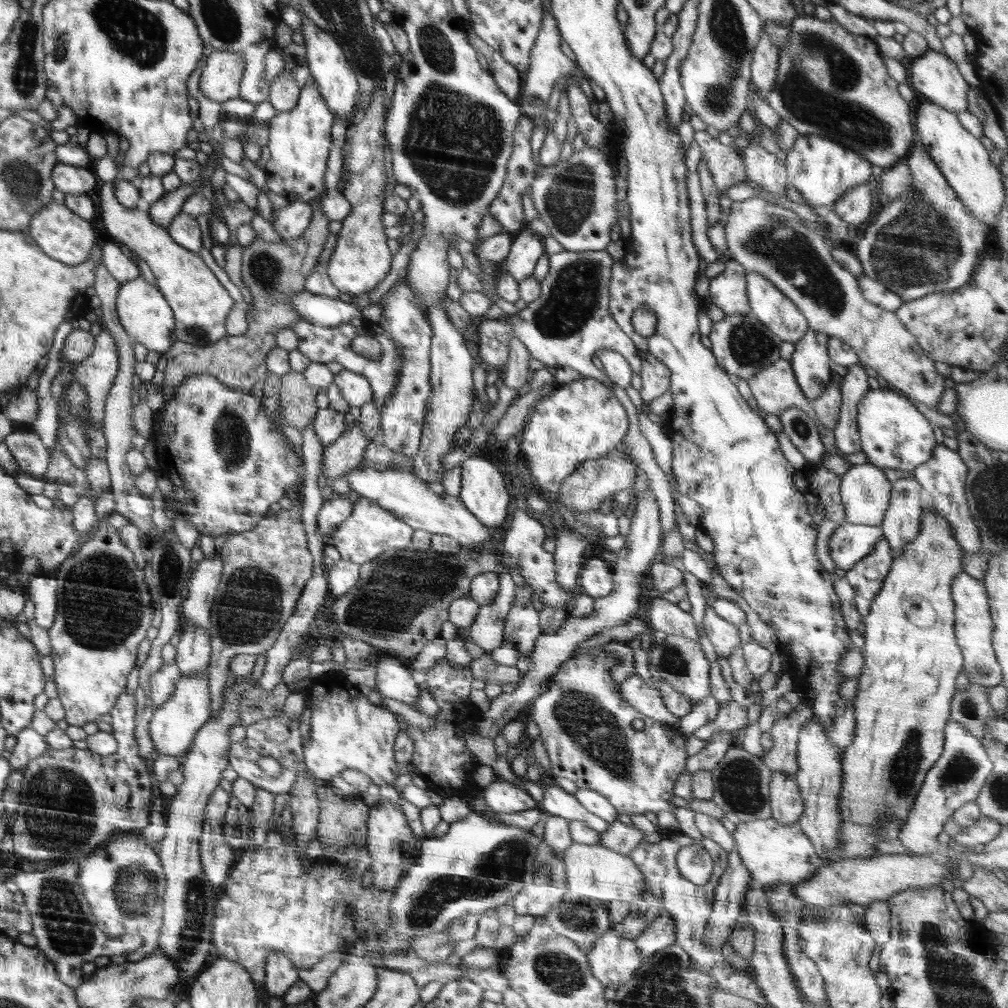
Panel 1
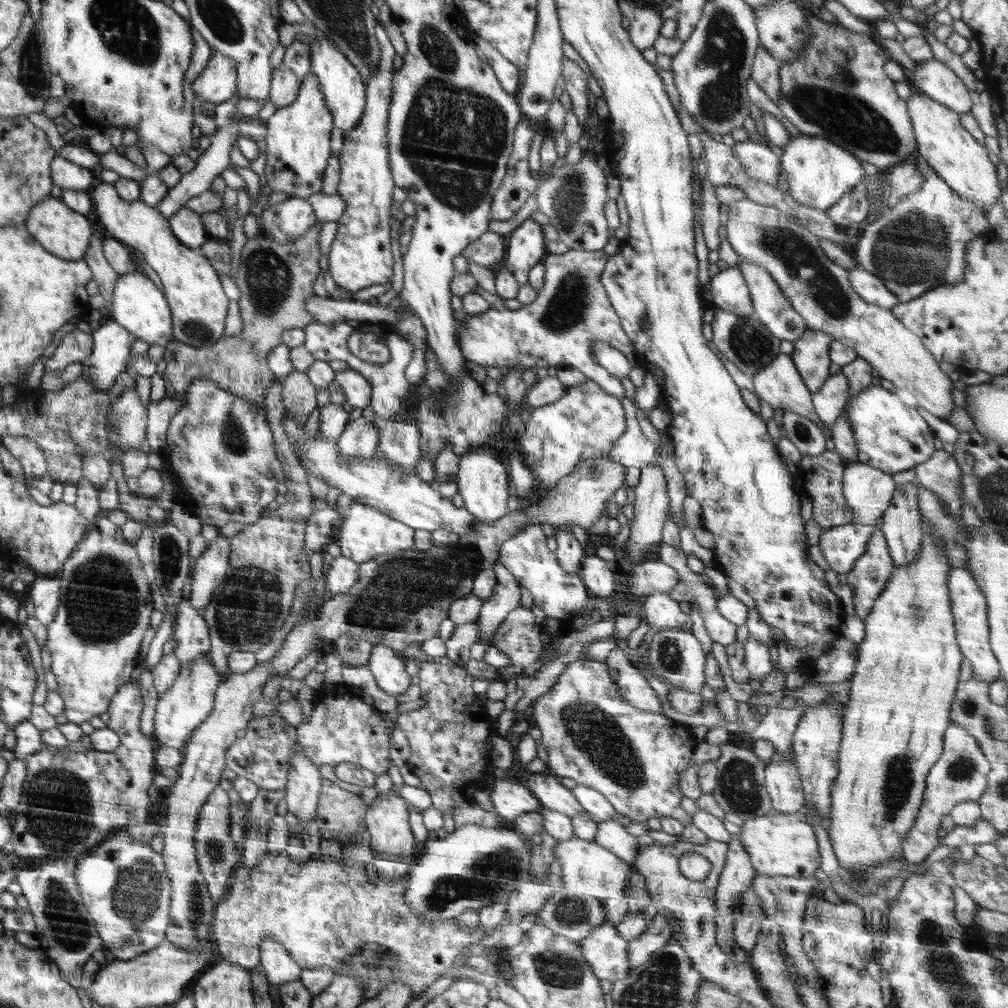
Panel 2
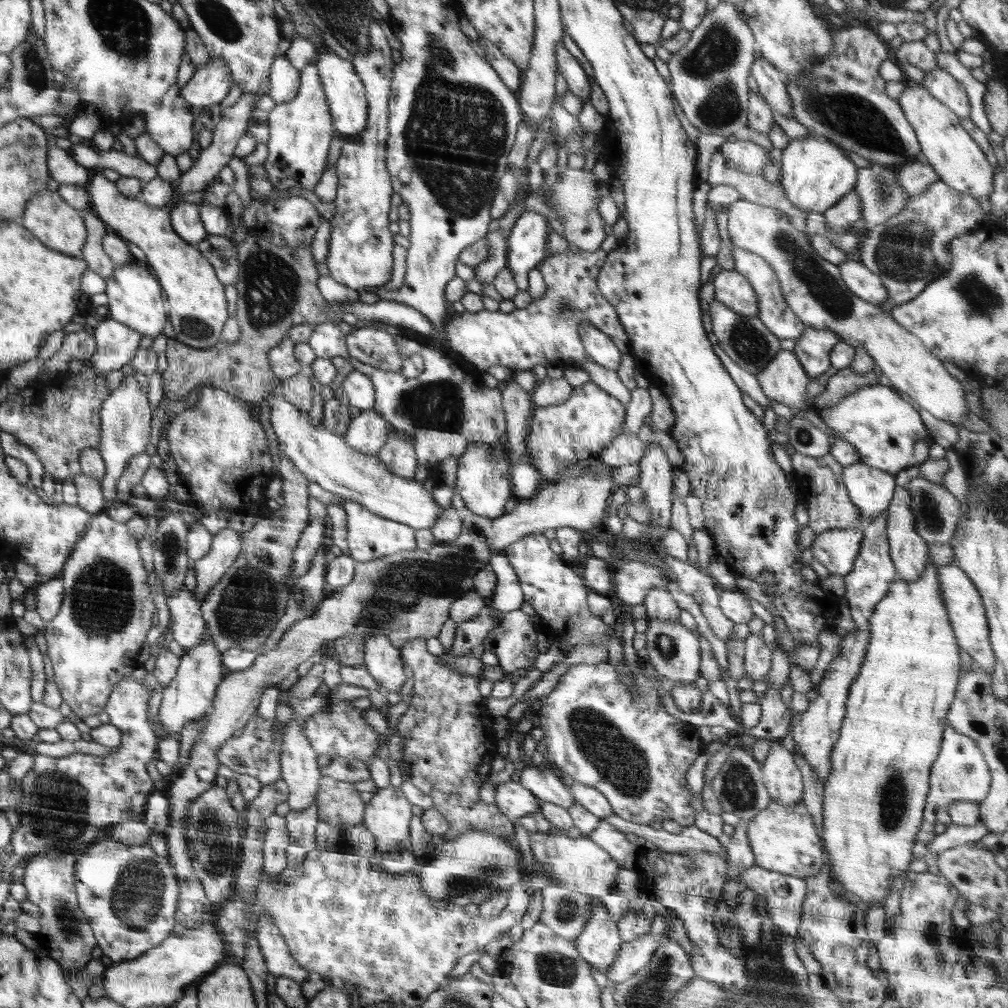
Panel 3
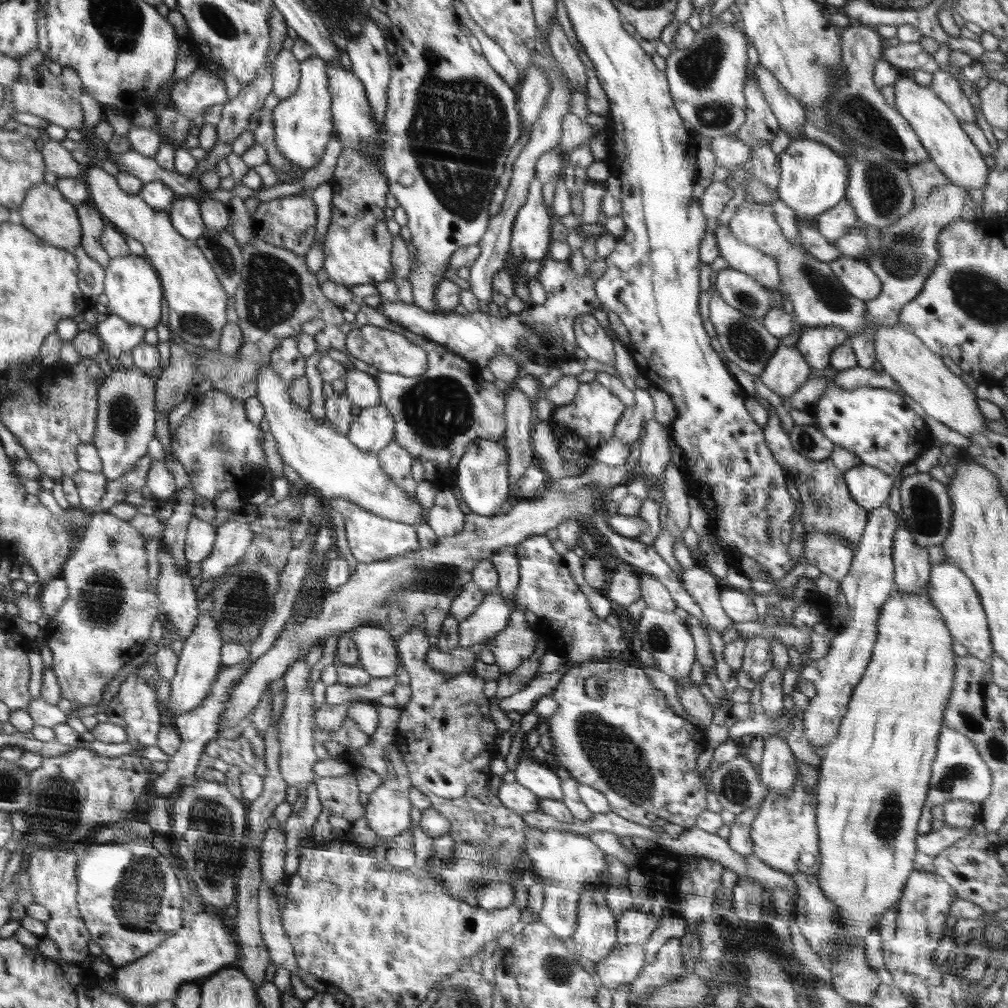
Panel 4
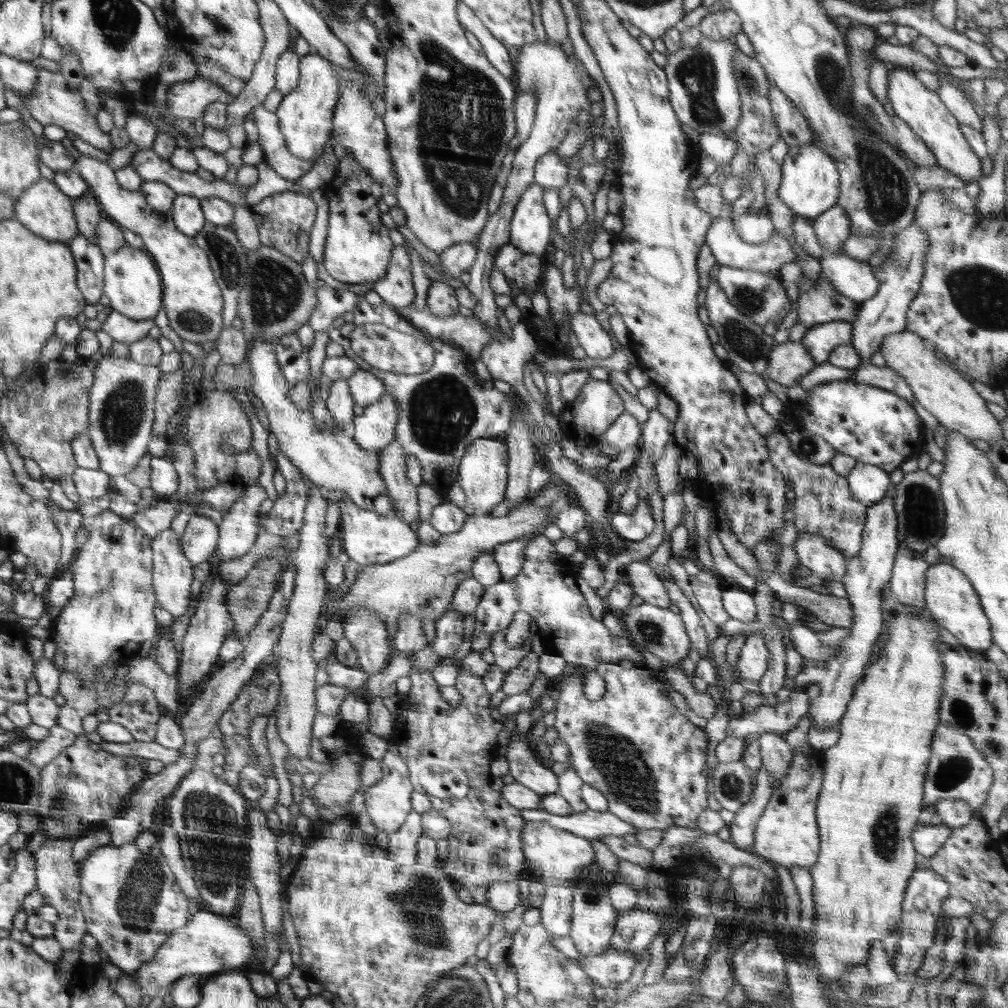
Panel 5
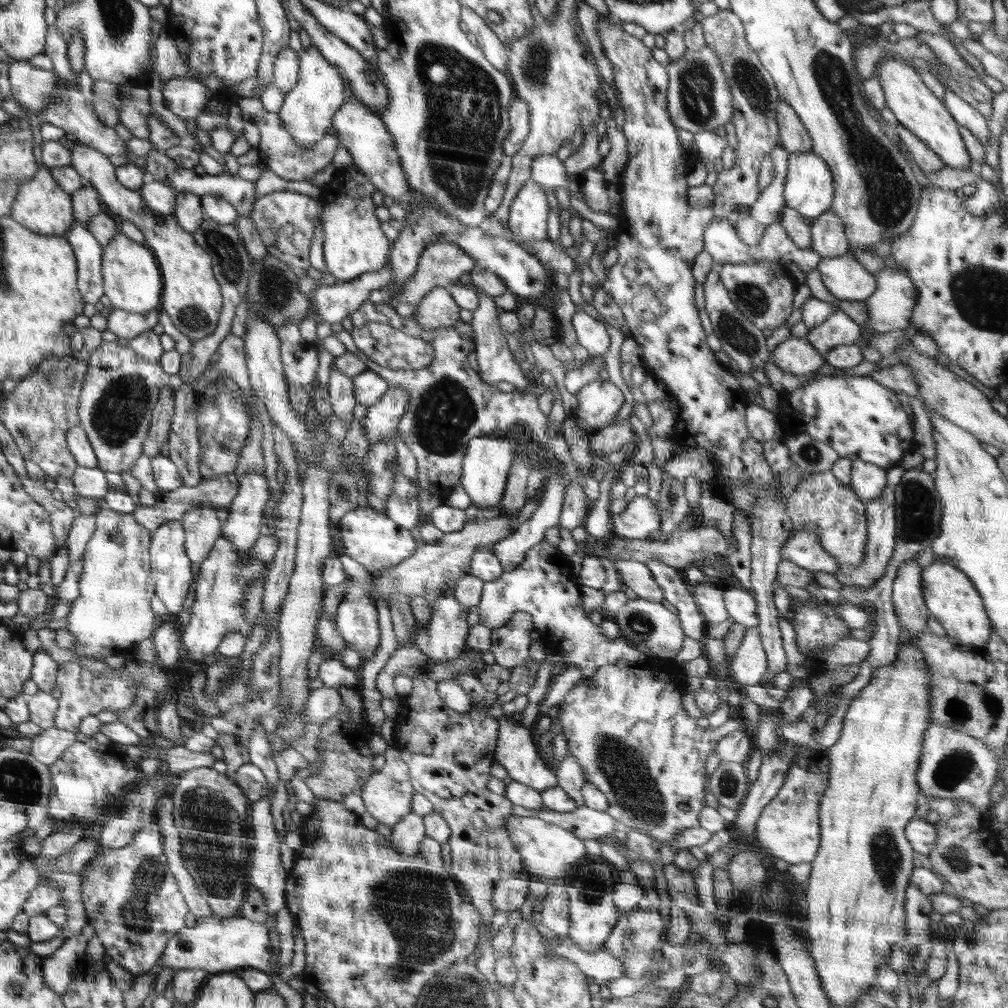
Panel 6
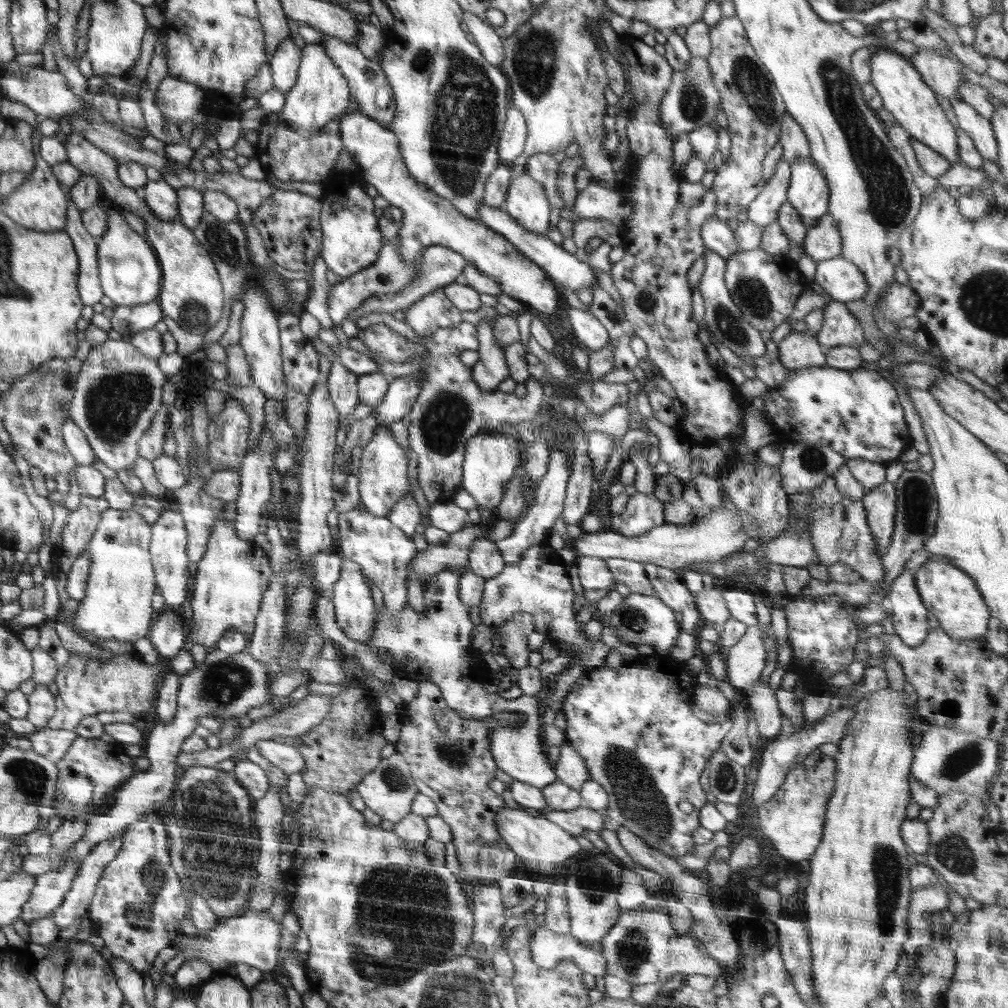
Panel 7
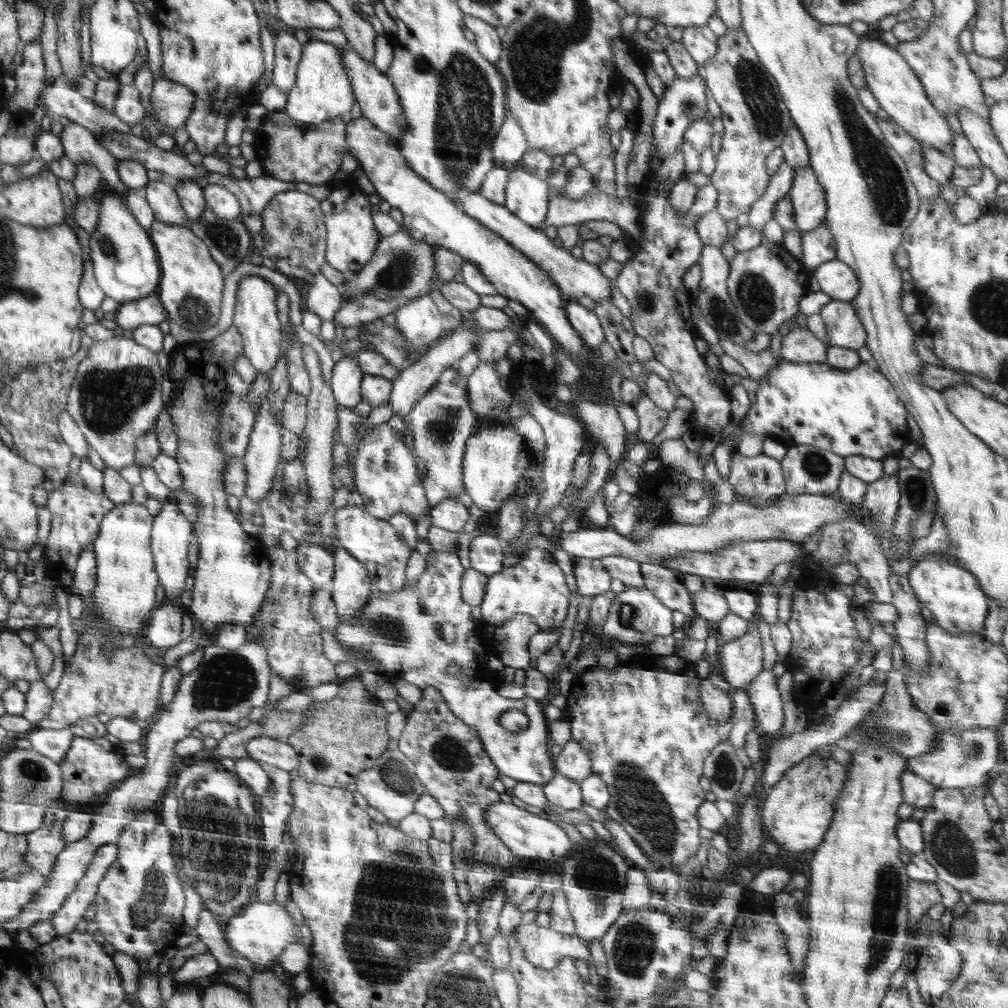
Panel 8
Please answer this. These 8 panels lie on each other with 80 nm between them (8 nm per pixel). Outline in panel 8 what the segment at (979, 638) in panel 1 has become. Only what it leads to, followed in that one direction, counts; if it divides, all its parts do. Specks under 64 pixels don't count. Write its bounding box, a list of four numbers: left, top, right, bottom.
[907,554,989,634]

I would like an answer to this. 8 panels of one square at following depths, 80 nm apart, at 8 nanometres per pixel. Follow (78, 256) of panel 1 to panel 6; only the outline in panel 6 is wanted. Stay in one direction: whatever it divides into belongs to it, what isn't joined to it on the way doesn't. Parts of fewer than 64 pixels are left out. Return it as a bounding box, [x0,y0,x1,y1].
[9,165,72,237]

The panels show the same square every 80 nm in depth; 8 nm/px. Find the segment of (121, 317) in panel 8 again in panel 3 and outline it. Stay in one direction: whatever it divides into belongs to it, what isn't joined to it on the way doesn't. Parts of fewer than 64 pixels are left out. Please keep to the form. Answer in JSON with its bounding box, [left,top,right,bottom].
[86,318,143,378]

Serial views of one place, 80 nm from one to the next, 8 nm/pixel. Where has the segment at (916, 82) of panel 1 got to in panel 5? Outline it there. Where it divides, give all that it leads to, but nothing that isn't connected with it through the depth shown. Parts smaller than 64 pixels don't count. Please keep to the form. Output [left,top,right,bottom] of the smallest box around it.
[935,77,982,131]

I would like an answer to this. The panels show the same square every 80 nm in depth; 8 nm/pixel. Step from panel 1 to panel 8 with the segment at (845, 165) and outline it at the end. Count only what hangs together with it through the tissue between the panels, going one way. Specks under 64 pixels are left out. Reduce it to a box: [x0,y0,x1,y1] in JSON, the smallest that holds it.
[787,166,827,233]

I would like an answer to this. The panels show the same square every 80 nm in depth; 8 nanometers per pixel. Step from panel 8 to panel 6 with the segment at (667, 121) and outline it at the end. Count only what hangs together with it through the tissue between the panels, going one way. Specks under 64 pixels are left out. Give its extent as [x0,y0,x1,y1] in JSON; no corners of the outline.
[666,45,734,133]

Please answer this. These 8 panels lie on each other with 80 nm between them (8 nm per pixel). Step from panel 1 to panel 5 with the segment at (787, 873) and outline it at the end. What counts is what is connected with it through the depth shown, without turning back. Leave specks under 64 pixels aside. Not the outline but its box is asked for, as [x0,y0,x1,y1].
[752,749,824,869]

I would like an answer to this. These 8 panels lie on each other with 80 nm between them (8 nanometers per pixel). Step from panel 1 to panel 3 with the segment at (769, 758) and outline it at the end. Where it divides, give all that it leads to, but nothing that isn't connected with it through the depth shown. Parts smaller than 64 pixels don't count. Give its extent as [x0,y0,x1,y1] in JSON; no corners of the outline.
[746,688,796,743]

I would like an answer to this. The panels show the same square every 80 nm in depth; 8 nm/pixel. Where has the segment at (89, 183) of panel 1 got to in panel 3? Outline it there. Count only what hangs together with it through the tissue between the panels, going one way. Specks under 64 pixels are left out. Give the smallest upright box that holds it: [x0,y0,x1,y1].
[49,136,88,185]

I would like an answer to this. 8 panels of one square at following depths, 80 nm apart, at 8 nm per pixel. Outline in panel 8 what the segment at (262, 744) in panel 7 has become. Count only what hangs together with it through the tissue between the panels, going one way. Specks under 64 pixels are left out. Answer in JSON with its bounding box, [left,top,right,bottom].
[243,735,299,772]

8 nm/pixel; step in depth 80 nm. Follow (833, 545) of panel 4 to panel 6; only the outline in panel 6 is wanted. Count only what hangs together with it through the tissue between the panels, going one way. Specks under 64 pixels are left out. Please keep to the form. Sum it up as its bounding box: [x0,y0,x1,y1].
[779,531,842,574]

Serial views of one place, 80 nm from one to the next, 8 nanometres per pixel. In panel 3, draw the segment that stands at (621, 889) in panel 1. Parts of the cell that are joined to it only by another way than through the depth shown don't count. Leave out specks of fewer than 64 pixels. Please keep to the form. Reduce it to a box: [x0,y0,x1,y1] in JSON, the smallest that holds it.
[529,831,623,899]

